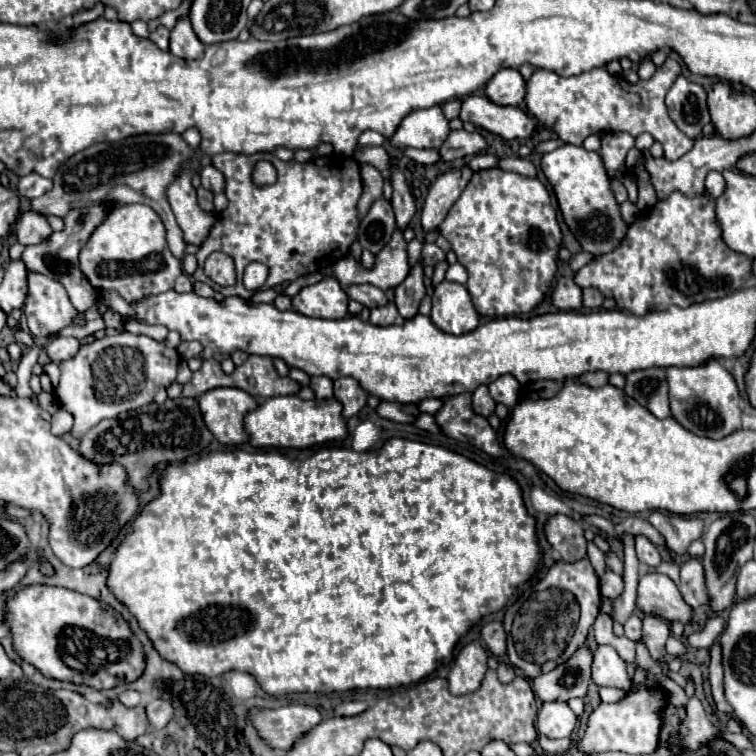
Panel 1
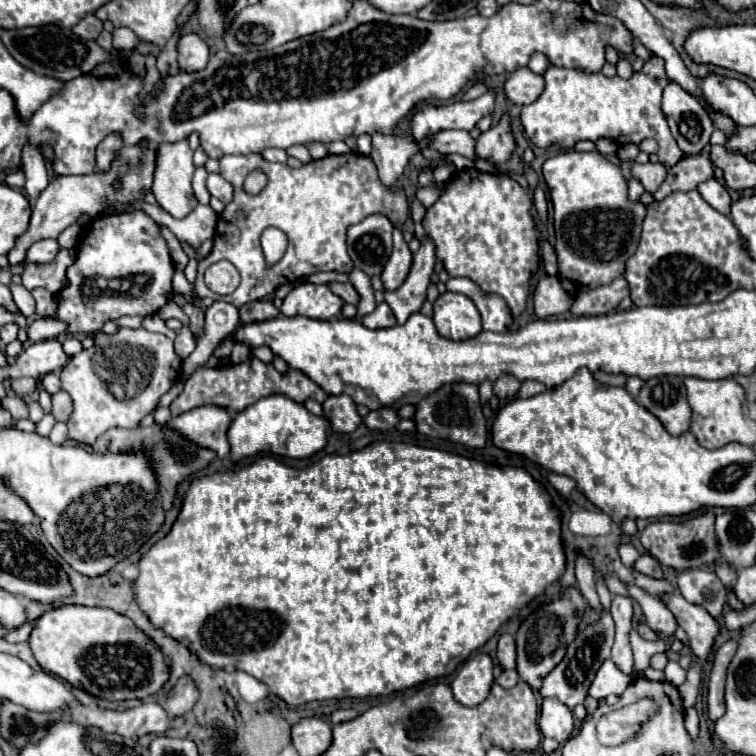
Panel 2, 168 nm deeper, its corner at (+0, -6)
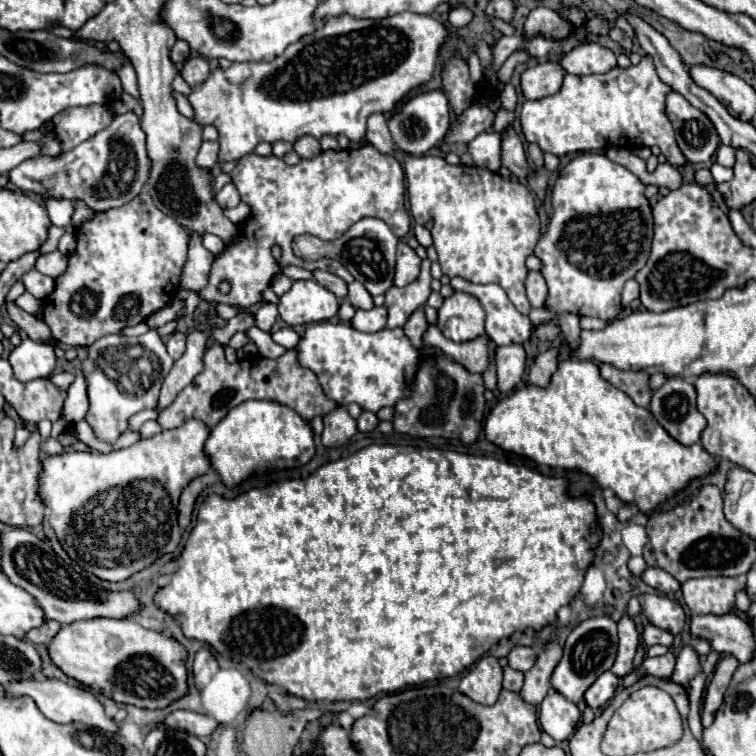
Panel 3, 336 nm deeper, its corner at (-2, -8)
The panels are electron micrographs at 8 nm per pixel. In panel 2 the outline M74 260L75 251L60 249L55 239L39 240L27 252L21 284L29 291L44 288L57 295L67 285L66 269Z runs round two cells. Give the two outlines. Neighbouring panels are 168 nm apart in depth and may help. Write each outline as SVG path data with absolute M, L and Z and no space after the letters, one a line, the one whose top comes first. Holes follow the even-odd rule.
M55 239L39 240L29 248L27 263L48 264L55 260L59 250L60 246Z
M61 249L55 260L48 264L25 263L21 284L29 291L44 288L57 295L67 285L66 269L74 260L75 251Z

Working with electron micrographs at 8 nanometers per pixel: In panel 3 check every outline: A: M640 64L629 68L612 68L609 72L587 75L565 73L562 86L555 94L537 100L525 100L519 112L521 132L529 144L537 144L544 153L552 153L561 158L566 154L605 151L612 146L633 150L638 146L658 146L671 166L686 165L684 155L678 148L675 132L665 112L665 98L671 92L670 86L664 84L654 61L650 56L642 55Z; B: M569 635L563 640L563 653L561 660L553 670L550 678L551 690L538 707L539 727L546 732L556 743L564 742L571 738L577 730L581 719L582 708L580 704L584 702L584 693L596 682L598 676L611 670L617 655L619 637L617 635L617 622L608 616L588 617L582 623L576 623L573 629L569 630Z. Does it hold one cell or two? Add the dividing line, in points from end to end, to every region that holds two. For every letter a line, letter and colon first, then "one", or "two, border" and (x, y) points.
A: one
B: two, border (551, 690), (561, 693), (579, 705)

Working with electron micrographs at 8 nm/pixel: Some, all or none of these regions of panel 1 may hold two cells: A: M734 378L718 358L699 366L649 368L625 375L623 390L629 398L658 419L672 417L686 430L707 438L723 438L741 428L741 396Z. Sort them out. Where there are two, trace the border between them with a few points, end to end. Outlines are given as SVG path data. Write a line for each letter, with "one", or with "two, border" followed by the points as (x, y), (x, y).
A: two, border (665, 369), (664, 375), (668, 389), (668, 406), (671, 416)

